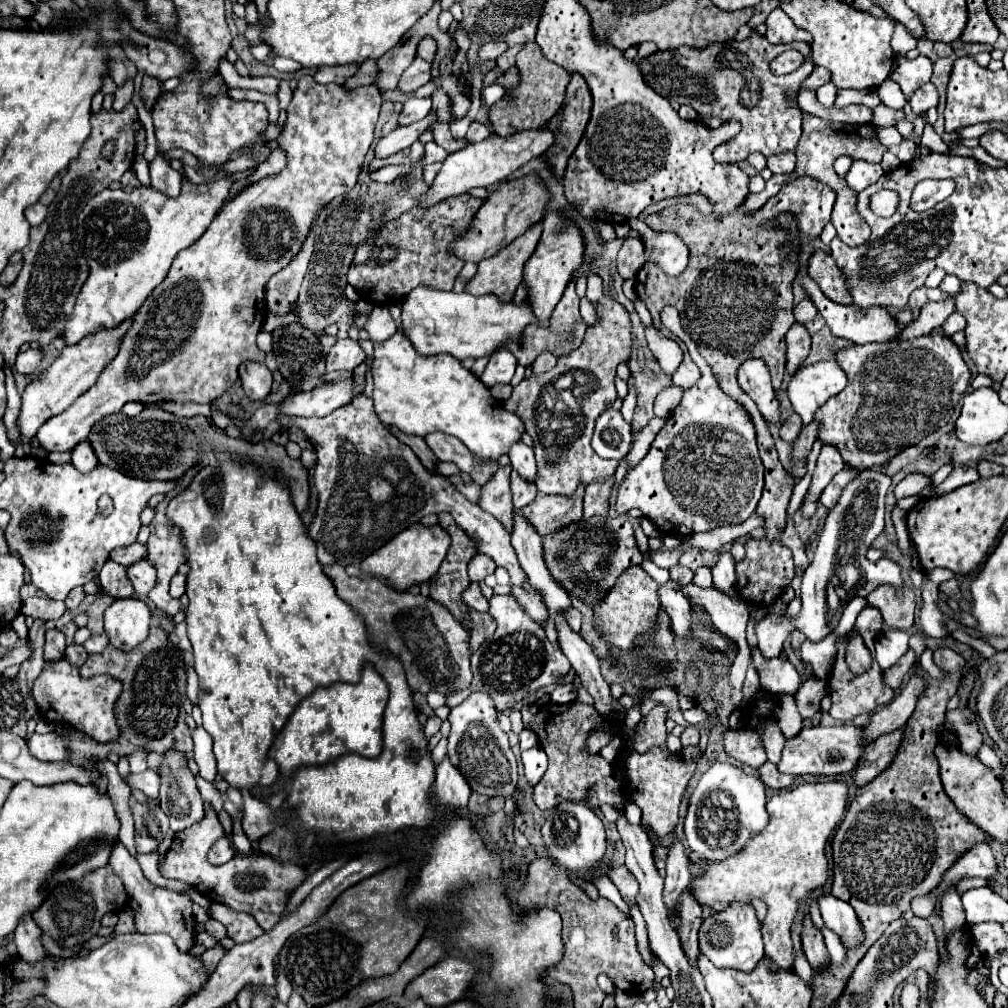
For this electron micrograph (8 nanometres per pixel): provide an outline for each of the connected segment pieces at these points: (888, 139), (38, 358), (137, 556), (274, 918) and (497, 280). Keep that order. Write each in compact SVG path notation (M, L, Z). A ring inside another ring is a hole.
M876 127L876 131L878 131L878 137L880 137L880 143L894 143L894 145L898 145L898 143L904 141L904 137L898 133L896 127L886 127L886 129Z
M28 349L24 353L18 353L18 359L16 359L16 371L22 373L22 375L30 375L36 371L36 367L42 363L44 359L44 351L42 349Z
M132 543L128 547L120 547L120 549L114 549L110 553L110 559L120 563L120 565L132 565L136 561L140 561L142 557L146 555L146 547L140 545L140 543Z
M258 911L254 914L254 917L258 924L264 929L264 931L269 931L278 923L280 920L279 915L263 912L263 911Z
M536 223L532 225L524 235L520 235L518 239L514 239L512 245L504 247L500 253L484 259L478 263L478 273L476 277L468 283L466 291L472 293L472 295L486 295L486 293L494 293L498 295L502 301L512 301L514 297L514 291L516 287L522 283L524 279L524 263L532 257L538 241L540 241L540 235L542 235L542 223Z

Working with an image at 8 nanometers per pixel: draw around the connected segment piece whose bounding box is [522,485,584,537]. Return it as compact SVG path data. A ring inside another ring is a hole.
M580 485L574 497L562 495L538 495L528 507L522 509L522 515L540 531L540 535L548 535L548 531L556 533L560 527L568 523L578 523L582 517L582 495L584 487Z

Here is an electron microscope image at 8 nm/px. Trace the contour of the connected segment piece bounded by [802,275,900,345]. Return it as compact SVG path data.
M804 275L802 287L804 287L806 297L816 305L816 309L820 311L820 315L826 319L828 327L832 329L832 335L836 335L836 337L844 337L844 339L850 339L854 343L864 345L864 343L876 343L876 341L890 341L890 339L894 339L900 333L898 323L892 319L892 315L884 307L862 309L862 307L856 307L856 305L848 305L848 307L846 305L838 305L838 303L830 301L820 291L820 287L816 287L816 283L810 279L810 275Z

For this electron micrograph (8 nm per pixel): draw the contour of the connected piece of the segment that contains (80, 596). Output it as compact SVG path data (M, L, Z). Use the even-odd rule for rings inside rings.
M74 587L70 593L68 593L68 597L66 597L66 607L72 611L72 609L76 609L80 603L84 601L84 591L82 591L82 587Z

